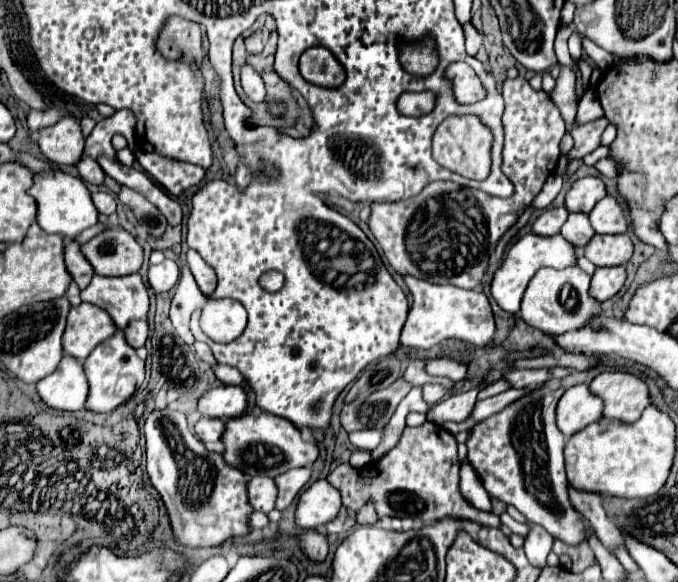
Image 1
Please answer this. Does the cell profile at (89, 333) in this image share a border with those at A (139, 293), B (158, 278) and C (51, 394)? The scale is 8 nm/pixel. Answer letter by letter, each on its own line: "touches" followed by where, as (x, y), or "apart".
A: touches (104, 310)
B: apart
C: touches (75, 357)

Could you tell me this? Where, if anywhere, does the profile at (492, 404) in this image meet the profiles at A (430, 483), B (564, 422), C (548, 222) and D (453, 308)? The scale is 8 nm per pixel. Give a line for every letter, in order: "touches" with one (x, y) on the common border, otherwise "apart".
A: touches (447, 430)
B: apart
C: apart
D: apart

